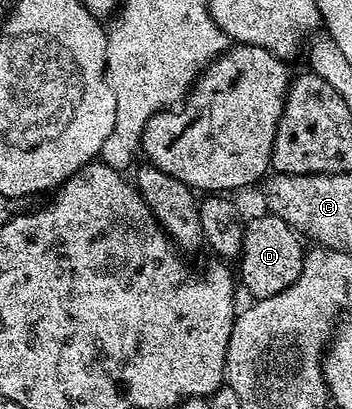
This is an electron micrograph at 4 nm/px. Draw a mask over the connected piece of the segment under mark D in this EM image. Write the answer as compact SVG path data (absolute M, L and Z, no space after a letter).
M262 212L258 218L248 219L245 222L245 235L243 236L243 248L239 255L241 262L241 274L239 270L239 282L253 293L254 299L275 296L295 280L299 280L299 272L305 267L306 247L301 247L302 239L298 231L277 214Z

